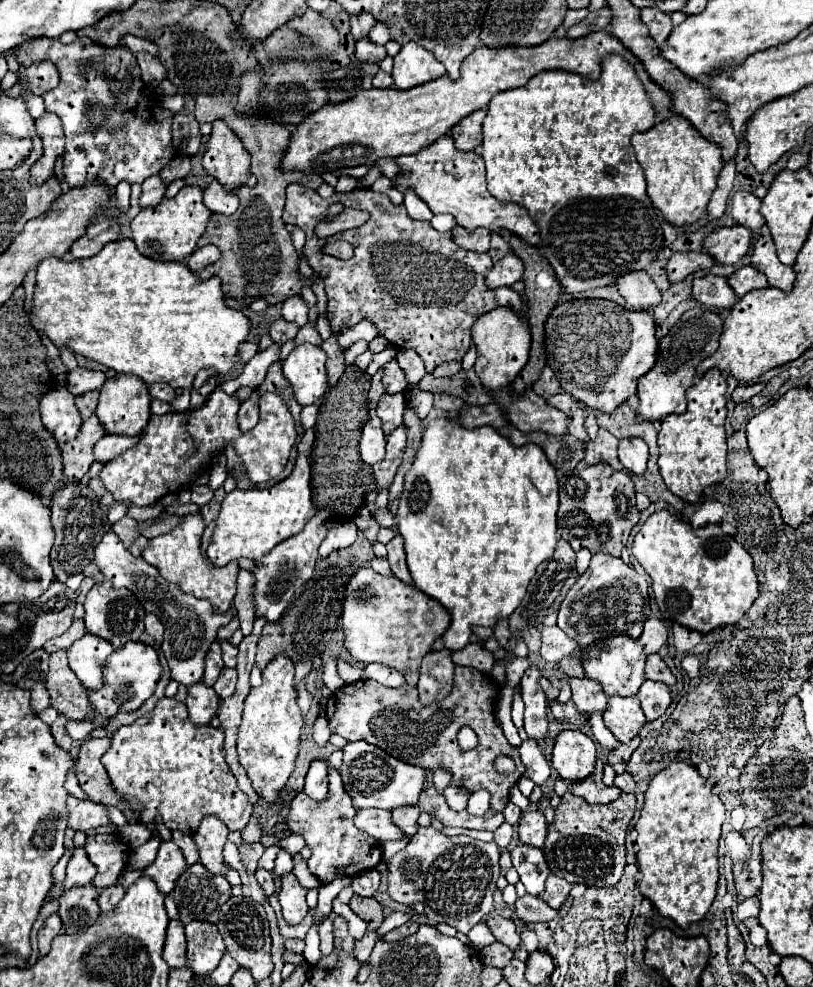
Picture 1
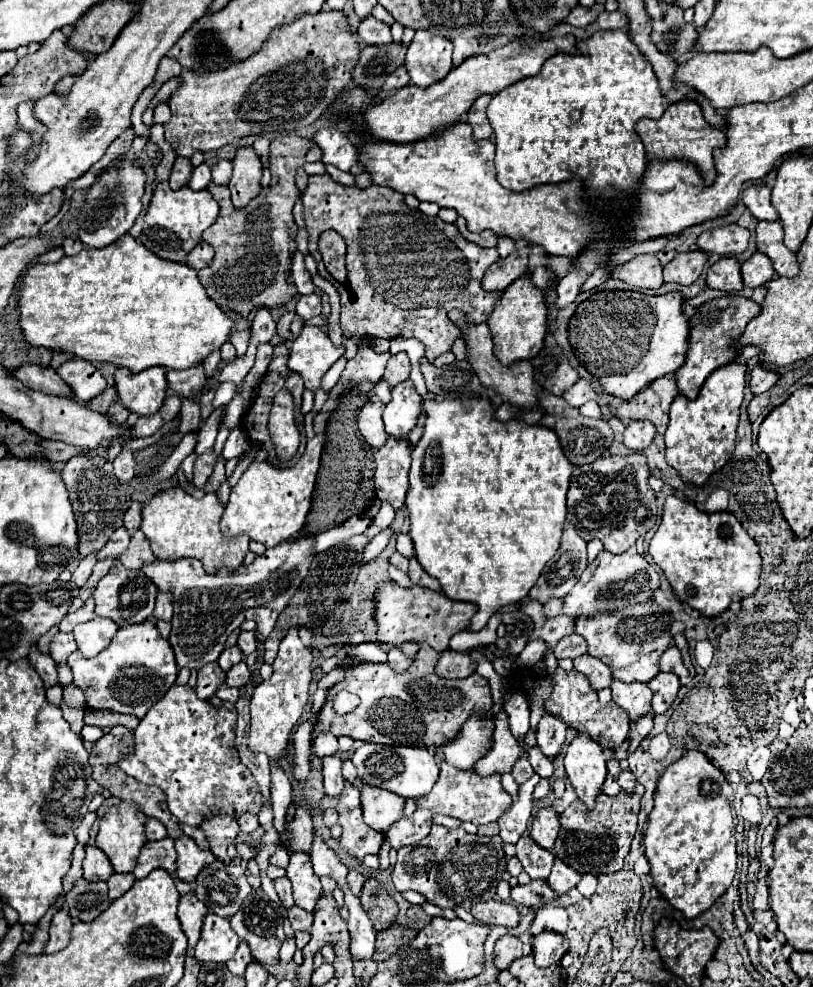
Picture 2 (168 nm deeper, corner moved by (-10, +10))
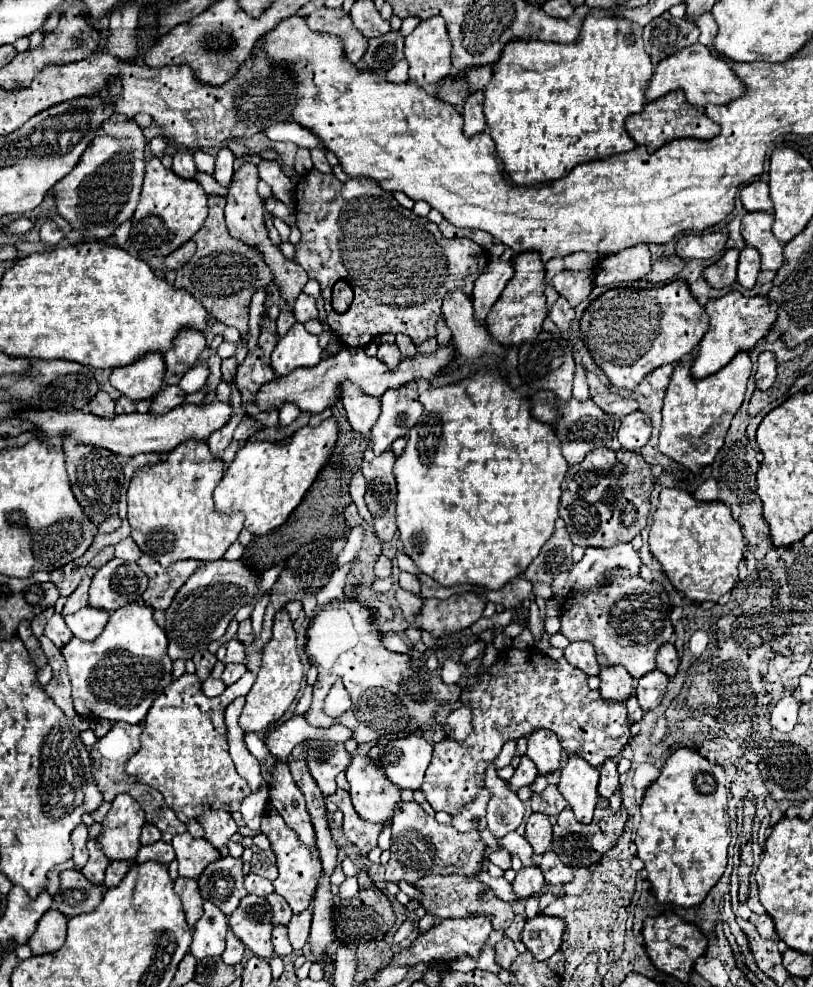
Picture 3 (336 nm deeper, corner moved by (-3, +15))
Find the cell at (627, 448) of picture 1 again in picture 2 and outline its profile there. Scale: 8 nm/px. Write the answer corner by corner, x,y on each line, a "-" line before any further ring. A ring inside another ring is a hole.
630,421
624,431
624,445
630,451
646,449
654,439
654,425
650,421

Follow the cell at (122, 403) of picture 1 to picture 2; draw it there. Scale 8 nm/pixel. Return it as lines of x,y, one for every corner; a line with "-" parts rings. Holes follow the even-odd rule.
122,367
114,373
118,401
130,409
132,413
144,417
154,415
166,397
166,369
152,367
140,373
132,373
130,369

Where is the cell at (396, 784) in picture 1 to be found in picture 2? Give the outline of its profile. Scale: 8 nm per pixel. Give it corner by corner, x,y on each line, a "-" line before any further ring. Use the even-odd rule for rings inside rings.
362,743
352,755
352,763
356,765
358,779
364,785
380,787
406,799
414,799
430,793
430,789
438,781
438,765
434,761
434,755
424,747
394,747
380,743

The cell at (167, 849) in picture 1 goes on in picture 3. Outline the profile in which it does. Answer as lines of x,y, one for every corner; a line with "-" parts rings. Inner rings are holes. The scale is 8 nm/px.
189,832
175,836
173,848
177,854
177,862
179,862
179,876
187,876
195,880
201,876
207,864
221,858
219,850
211,842
205,842
203,838
195,840
191,838

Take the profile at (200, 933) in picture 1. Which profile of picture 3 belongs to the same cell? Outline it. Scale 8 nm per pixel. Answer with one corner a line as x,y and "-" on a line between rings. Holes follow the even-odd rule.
205,902
205,914
195,924
191,954
195,958
221,956
225,950
225,932
227,932
227,916
211,902

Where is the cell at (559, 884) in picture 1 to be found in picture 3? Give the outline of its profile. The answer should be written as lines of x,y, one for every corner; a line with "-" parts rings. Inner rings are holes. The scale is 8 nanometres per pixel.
545,852
539,864
547,884
567,884
573,880
573,868
565,866
553,852

